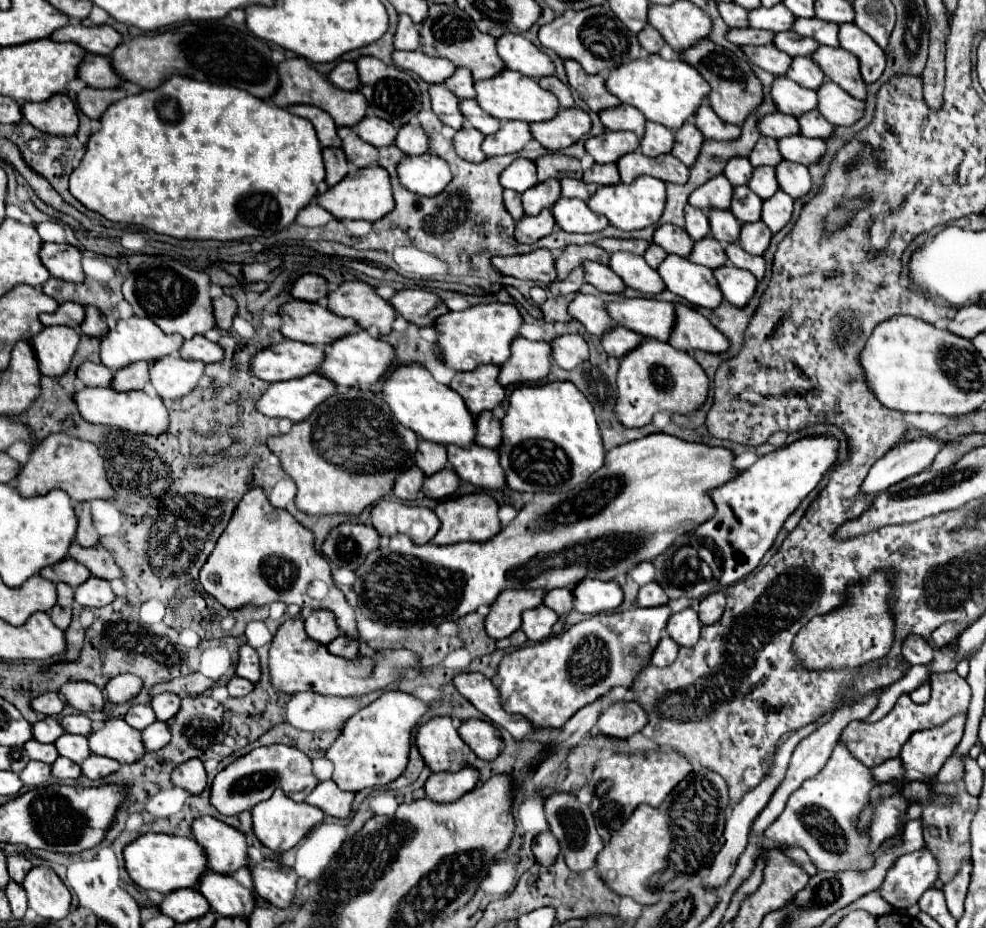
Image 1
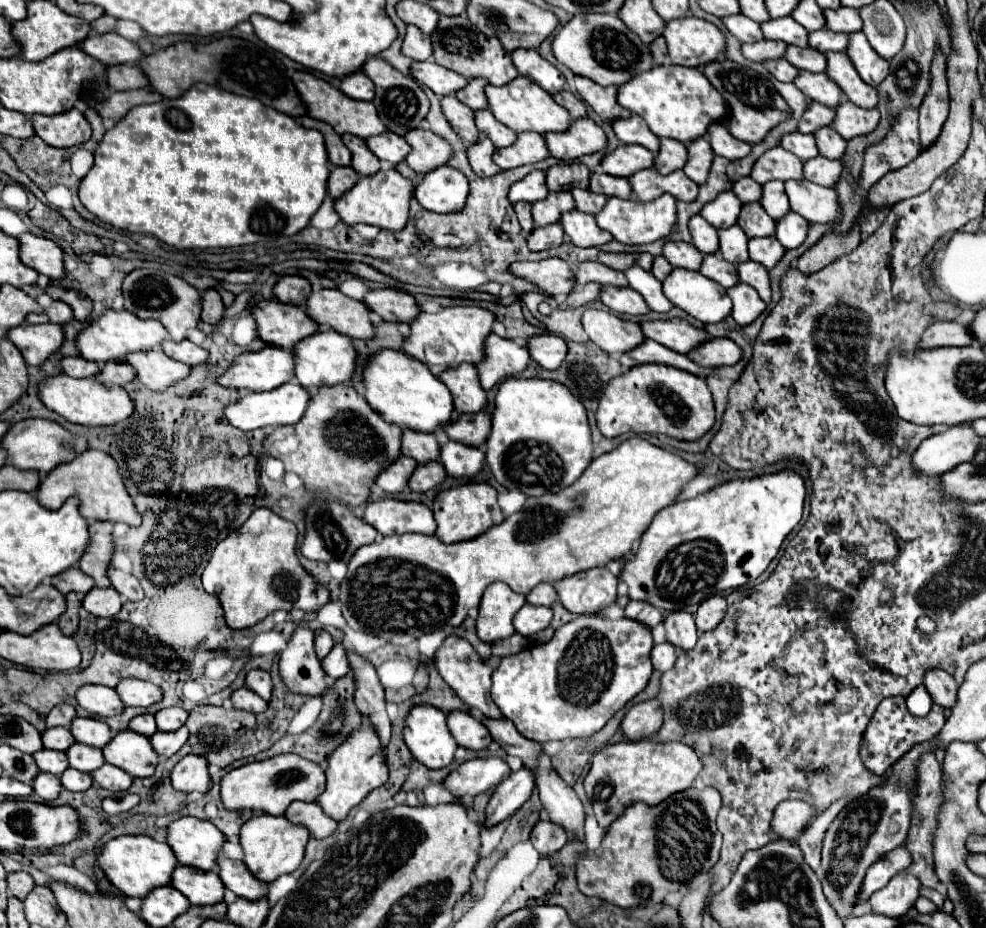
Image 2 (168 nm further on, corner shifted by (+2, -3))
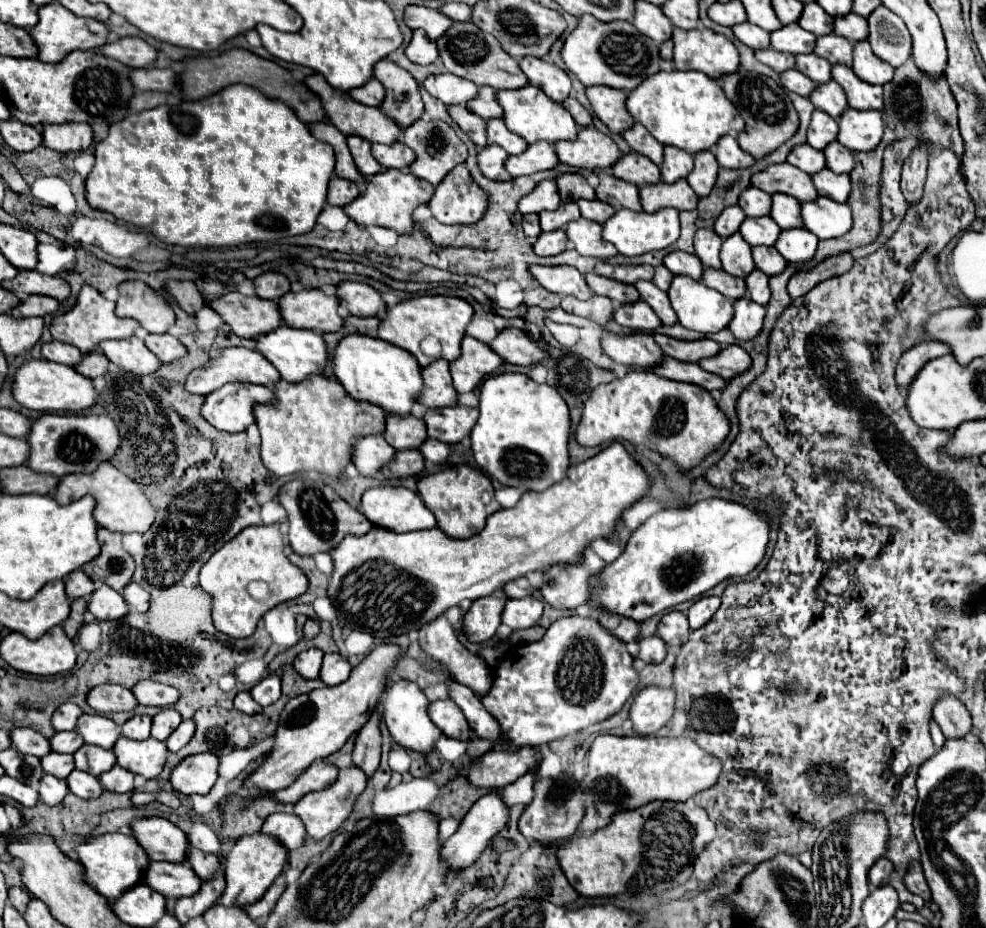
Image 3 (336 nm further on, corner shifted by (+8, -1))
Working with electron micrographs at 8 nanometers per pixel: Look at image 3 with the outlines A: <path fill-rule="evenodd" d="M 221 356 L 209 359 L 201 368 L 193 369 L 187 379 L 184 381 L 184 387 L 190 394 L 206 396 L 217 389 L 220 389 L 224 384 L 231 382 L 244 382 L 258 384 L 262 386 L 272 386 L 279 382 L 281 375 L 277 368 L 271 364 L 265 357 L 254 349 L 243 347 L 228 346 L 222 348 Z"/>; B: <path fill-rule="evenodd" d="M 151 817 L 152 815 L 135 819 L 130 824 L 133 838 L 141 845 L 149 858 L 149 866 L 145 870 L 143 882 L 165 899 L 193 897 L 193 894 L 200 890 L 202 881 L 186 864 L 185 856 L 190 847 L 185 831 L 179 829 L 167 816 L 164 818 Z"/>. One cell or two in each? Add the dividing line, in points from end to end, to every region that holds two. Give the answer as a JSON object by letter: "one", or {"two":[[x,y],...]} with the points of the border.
{"A":"one","B":{"two":[[149,861],[167,861],[185,862]]}}

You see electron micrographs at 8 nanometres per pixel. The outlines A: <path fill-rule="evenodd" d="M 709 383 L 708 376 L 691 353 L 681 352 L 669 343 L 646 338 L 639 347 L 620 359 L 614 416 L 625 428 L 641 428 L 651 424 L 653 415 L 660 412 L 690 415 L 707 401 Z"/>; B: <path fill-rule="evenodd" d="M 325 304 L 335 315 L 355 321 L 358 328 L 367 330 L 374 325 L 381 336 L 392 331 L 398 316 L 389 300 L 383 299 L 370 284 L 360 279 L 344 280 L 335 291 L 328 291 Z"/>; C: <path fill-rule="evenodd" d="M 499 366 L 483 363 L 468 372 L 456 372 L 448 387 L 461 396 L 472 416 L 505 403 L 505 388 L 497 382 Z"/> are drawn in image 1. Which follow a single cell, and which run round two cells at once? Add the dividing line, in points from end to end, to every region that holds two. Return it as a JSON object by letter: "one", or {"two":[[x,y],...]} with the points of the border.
{"A":"one","B":"one","C":"one"}

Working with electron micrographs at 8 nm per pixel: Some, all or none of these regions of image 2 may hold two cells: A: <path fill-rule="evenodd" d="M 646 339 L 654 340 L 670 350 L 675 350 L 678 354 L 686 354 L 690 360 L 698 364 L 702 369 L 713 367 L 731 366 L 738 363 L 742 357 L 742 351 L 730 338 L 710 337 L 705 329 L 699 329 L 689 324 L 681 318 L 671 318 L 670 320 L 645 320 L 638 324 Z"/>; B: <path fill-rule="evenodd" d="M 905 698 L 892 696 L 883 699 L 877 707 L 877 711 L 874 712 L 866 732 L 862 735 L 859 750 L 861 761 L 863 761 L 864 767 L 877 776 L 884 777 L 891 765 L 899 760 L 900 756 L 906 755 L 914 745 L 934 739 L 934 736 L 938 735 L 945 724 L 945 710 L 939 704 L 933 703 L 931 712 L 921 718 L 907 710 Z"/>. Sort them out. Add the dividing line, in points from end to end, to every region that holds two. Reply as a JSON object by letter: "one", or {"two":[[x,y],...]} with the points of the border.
{"A":{"two":[[710,338],[697,345],[685,353]]},"B":"one"}

